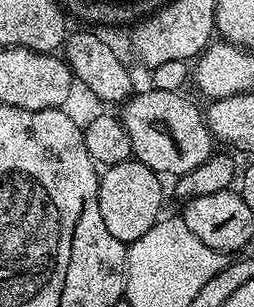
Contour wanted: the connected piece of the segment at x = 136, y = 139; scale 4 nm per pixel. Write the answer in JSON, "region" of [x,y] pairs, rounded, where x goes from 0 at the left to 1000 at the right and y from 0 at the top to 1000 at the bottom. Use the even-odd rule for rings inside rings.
{"region":[[[614,283],[591,296],[535,296],[476,352],[476,388],[516,453],[516,505],[587,541],[587,554],[701,580],[839,505],[839,446],[815,381],[803,355],[720,313],[717,296],[669,300]]]}

